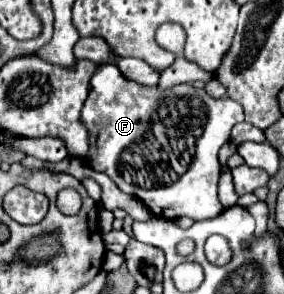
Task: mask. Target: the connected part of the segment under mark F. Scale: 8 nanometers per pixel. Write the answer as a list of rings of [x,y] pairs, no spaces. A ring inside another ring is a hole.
[[[101,63],[91,77],[91,93],[81,111],[81,123],[89,133],[89,153],[85,161],[95,171],[107,173],[121,191],[147,203],[151,213],[159,217],[191,217],[195,221],[211,219],[223,211],[217,197],[217,179],[221,173],[219,149],[229,141],[229,131],[239,121],[243,121],[243,109],[227,97],[211,99],[203,89],[193,89],[191,85],[177,85],[171,89],[141,87],[123,79],[115,63]],[[183,151],[191,157],[185,157]]]

